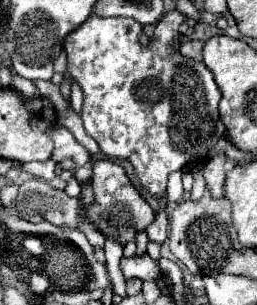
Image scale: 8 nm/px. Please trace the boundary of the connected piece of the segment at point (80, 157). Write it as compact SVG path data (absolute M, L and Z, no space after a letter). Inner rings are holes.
M54 125L54 129L48 131L48 137L54 143L54 151L52 151L52 159L56 163L70 159L76 165L86 165L90 161L90 153L74 139L74 135L62 127L62 125Z

